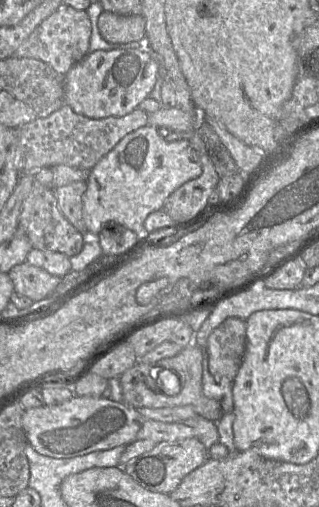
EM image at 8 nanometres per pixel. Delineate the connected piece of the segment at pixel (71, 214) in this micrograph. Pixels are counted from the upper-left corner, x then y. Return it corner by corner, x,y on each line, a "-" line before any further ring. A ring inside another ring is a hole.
84,180
75,181
55,188
58,207
63,216
82,234
87,234
83,219
83,194
87,189

